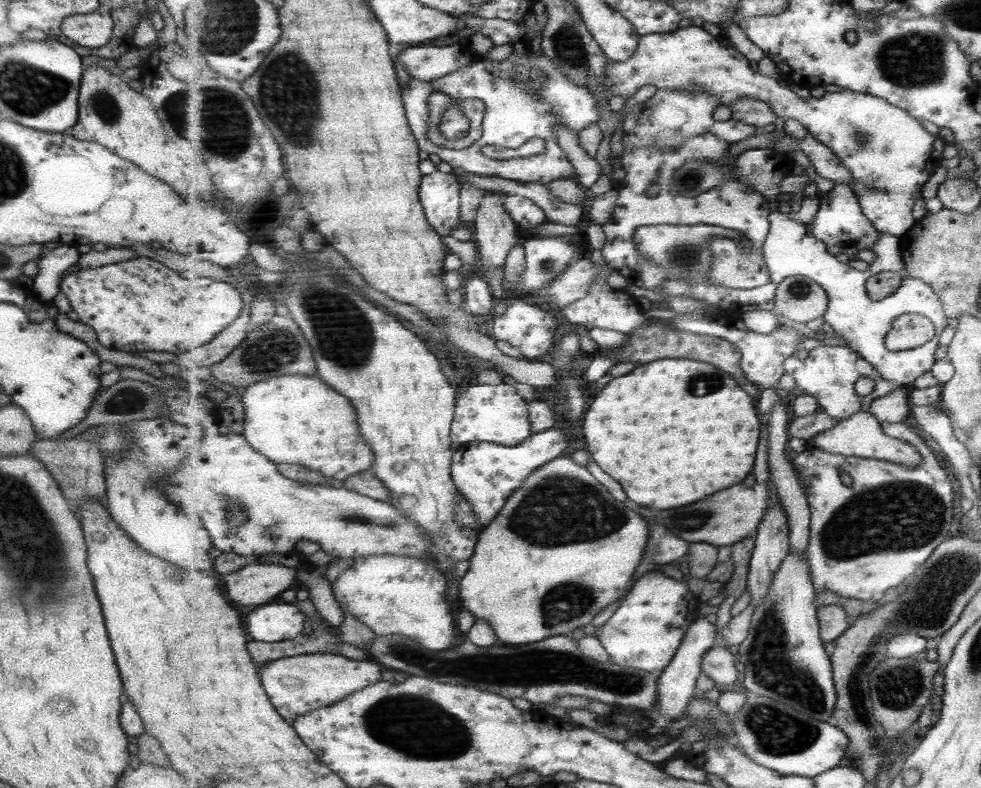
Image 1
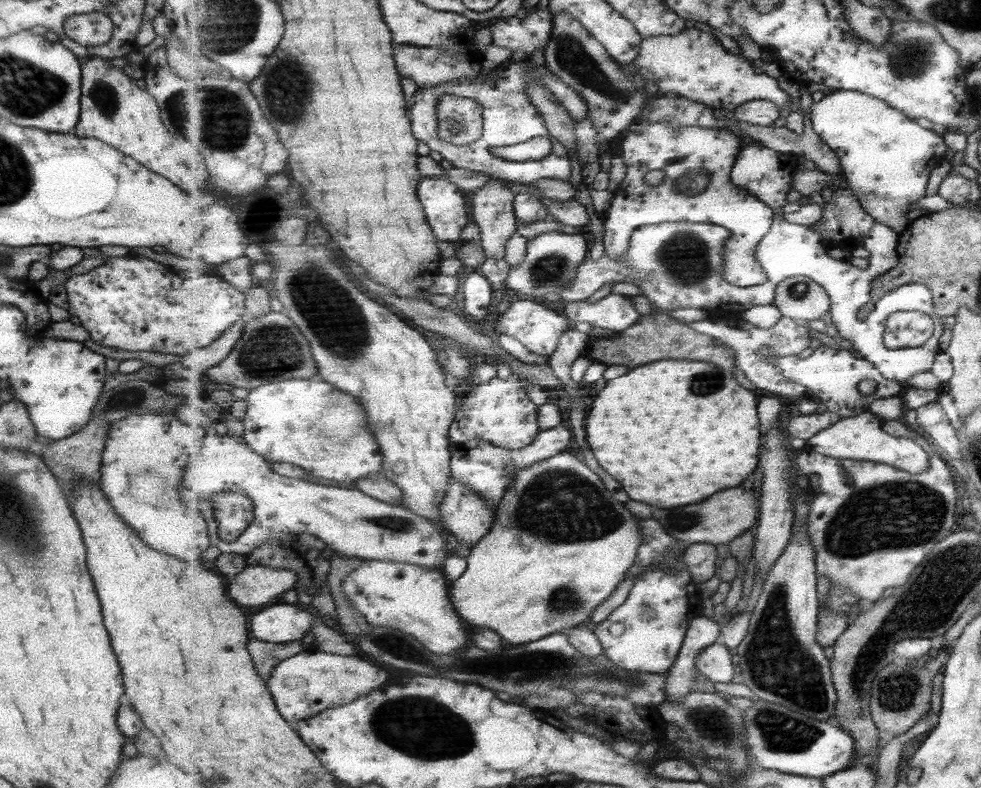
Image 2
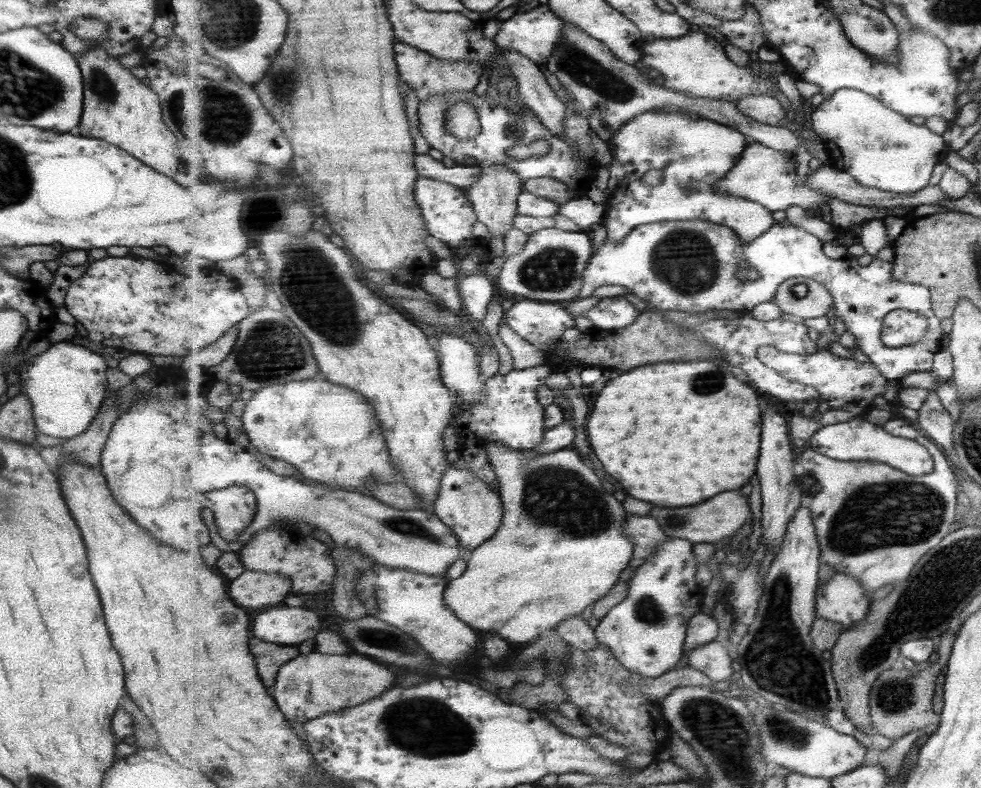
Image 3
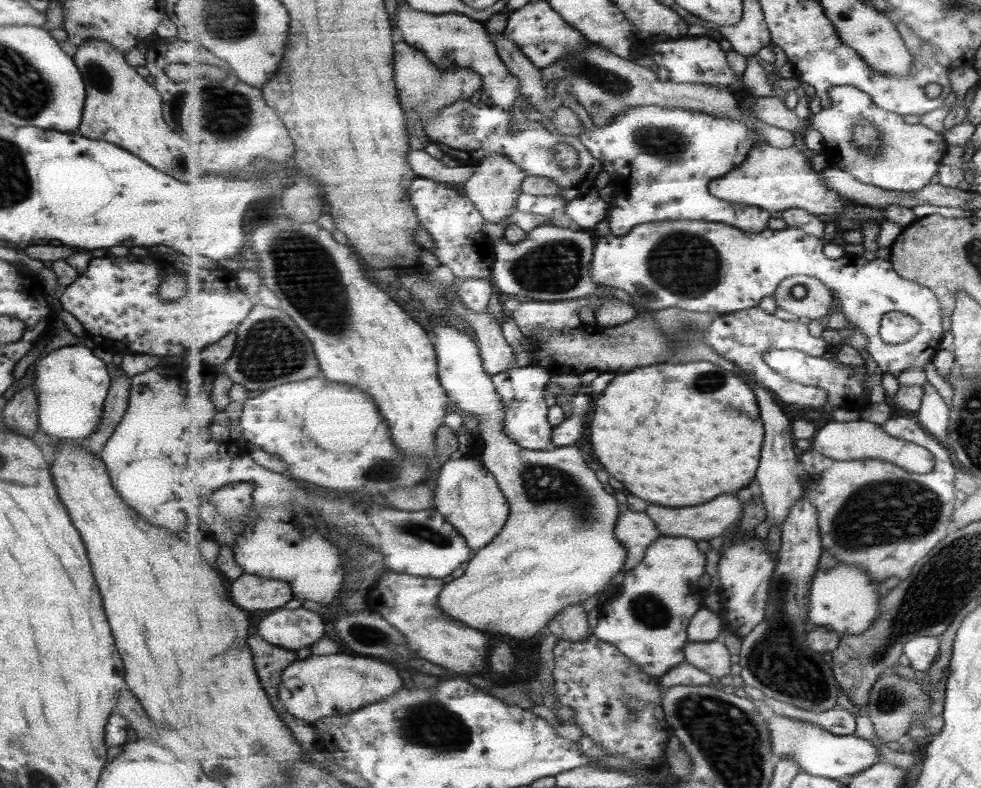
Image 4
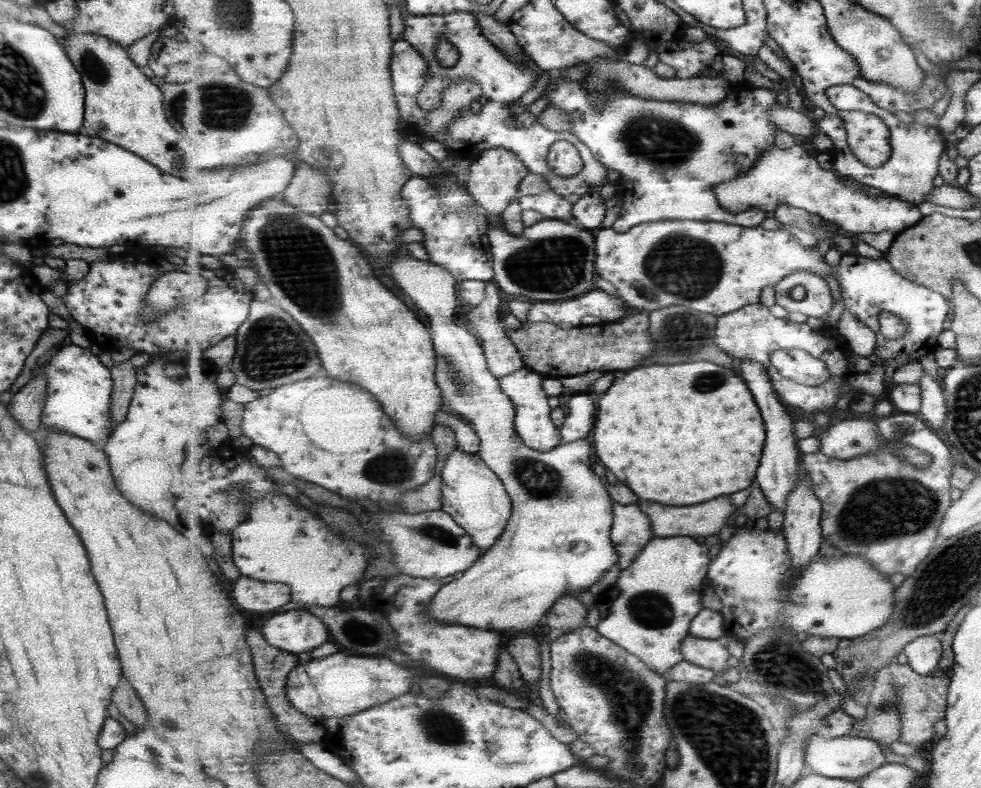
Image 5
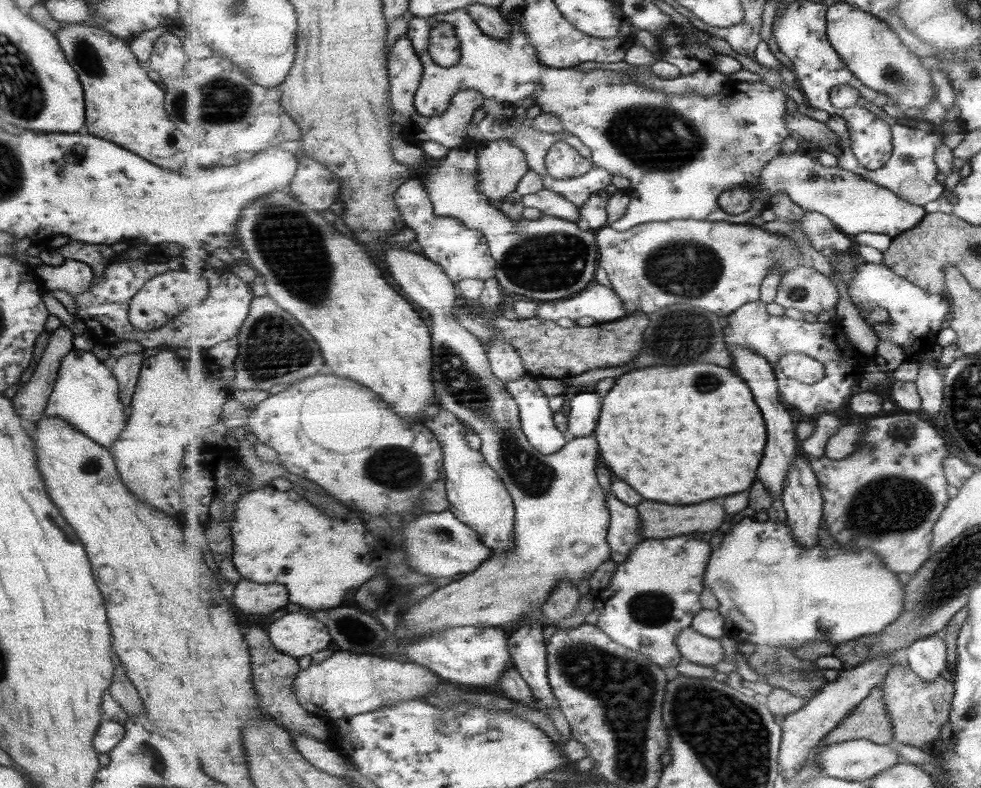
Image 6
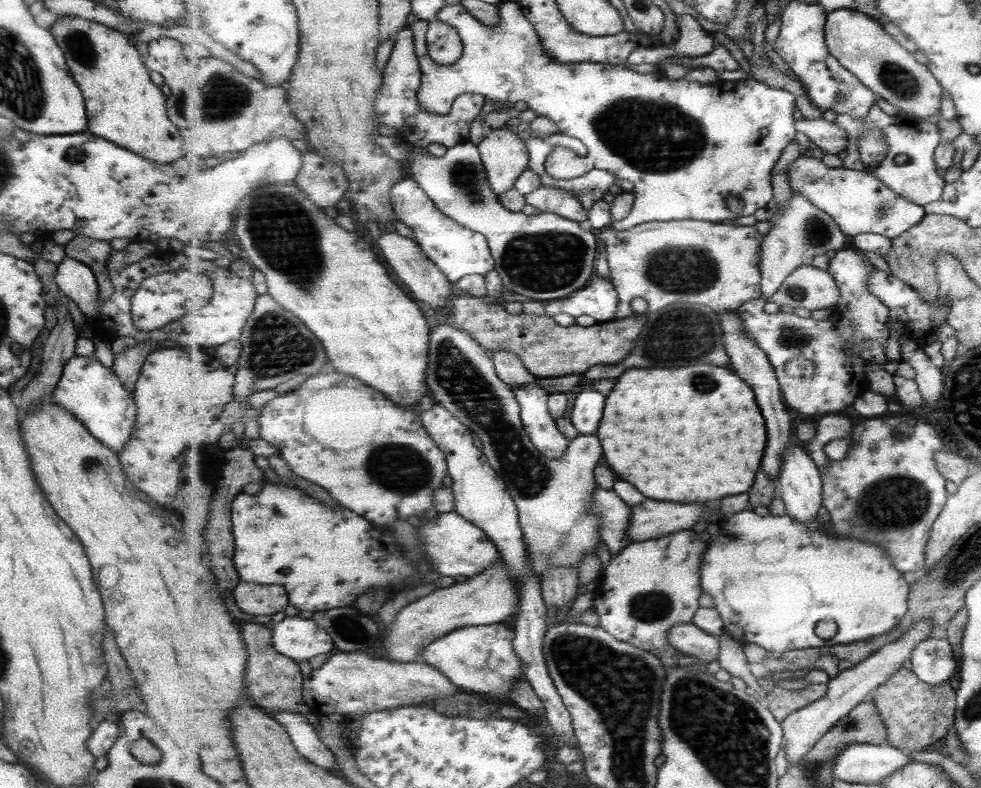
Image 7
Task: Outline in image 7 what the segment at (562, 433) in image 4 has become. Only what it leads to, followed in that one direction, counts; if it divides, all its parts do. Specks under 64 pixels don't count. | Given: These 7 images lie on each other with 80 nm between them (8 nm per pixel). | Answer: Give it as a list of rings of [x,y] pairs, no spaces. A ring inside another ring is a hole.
[[[587,386],[578,389],[579,398],[576,397],[571,411],[571,422],[580,435],[597,434],[599,424],[603,420],[605,410],[605,396],[601,392],[589,390]]]

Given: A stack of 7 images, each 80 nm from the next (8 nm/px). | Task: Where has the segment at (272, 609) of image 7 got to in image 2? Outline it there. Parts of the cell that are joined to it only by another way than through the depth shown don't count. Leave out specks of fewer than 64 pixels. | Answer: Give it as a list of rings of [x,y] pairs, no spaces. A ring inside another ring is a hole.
[[[248,565],[241,574],[229,580],[231,596],[235,602],[245,606],[265,607],[265,604],[281,602],[287,590],[293,590],[297,582],[297,573],[291,570],[275,570]]]

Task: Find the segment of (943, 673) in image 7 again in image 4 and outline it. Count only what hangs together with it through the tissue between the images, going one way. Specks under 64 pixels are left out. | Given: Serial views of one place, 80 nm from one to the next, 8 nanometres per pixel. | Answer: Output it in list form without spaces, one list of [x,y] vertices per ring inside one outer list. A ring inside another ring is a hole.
[[[919,636],[904,646],[904,655],[910,660],[911,667],[916,673],[925,675],[940,655],[941,638]]]

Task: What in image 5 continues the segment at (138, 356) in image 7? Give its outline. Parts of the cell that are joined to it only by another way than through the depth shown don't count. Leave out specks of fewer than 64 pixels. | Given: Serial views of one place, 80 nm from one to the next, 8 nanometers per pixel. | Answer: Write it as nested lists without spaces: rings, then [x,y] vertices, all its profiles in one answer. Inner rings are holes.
[[[129,361],[121,362],[108,368],[112,378],[112,393],[110,396],[110,413],[112,425],[120,424],[127,414],[130,400],[136,383],[136,370]]]

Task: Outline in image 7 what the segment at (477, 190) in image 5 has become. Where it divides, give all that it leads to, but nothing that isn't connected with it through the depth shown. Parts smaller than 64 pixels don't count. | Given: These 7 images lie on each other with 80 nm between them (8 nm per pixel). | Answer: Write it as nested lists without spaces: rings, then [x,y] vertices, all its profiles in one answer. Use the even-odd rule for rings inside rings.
[[[509,123],[502,125],[494,131],[486,131],[482,141],[477,144],[482,156],[483,166],[487,171],[491,188],[501,196],[518,182],[519,176],[530,167],[530,153],[522,133],[515,133],[509,127]]]

